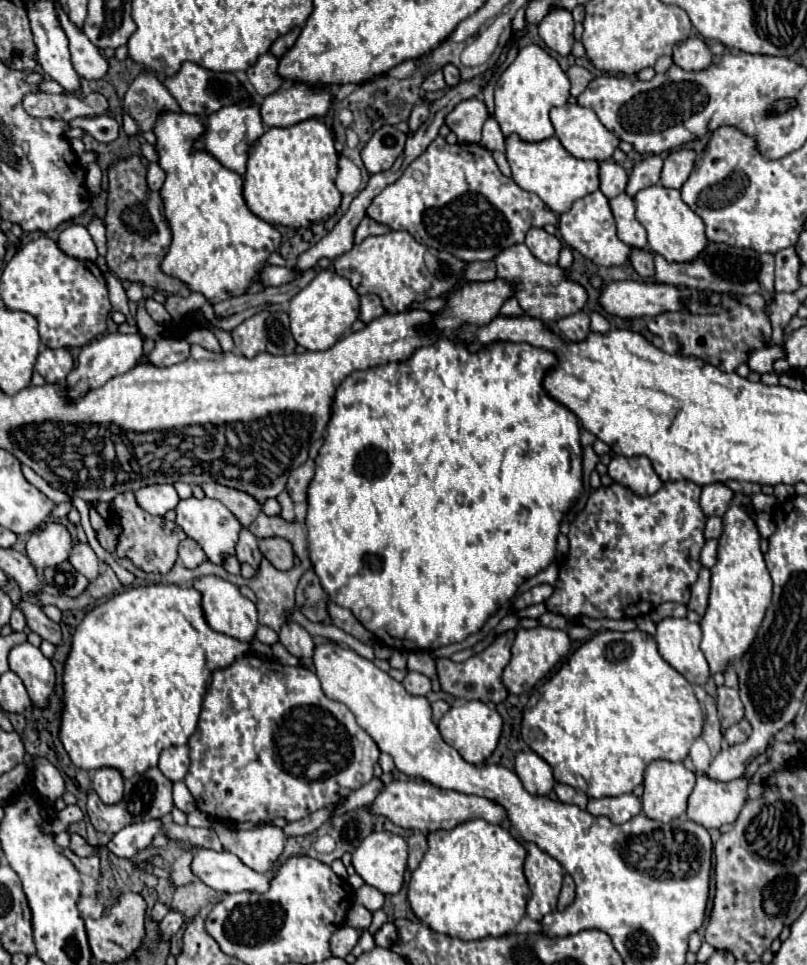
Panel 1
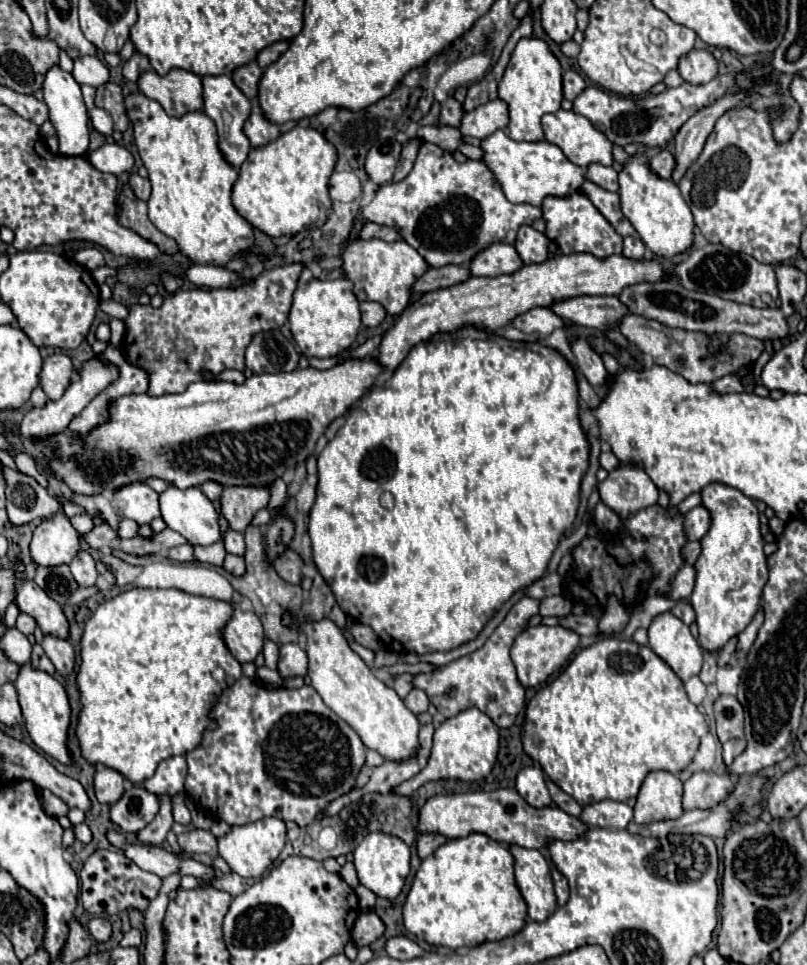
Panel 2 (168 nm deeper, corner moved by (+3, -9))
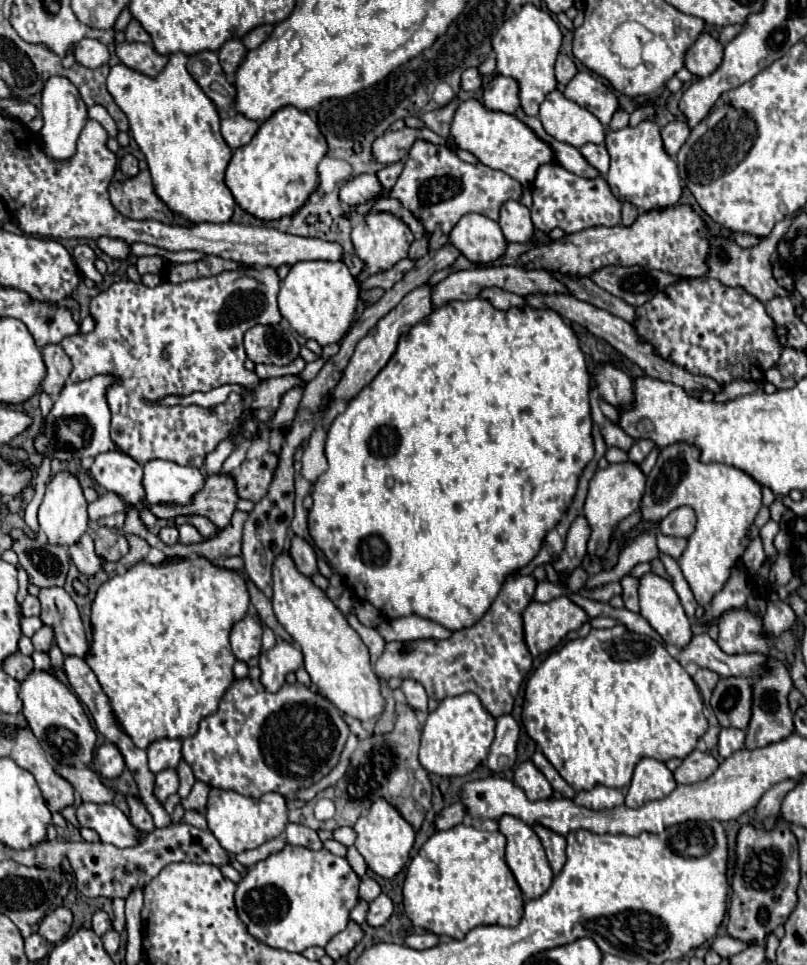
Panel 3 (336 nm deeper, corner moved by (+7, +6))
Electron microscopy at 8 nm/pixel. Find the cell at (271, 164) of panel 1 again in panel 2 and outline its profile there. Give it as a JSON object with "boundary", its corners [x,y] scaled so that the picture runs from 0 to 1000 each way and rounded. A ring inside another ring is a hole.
{"boundary":[[[367,130],[342,146],[310,156],[290,190],[287,212],[312,235],[335,246],[367,244],[379,235],[399,235],[404,219],[411,212],[406,204],[406,185],[414,171],[414,150],[392,134]]]}

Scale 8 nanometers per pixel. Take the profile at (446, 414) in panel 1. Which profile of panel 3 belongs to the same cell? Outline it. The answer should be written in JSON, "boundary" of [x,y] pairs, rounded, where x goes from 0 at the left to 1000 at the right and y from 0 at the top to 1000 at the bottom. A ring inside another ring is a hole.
{"boundary":[[[597,309],[580,313],[565,311],[540,319],[533,325],[533,334],[518,334],[496,348],[493,363],[483,375],[431,417],[429,425],[414,433],[401,462],[406,487],[397,491],[387,506],[389,526],[382,535],[382,547],[389,564],[401,572],[416,595],[429,599],[439,618],[456,622],[481,642],[515,636],[555,653],[587,649],[617,618],[625,601],[664,578],[677,553],[691,543],[714,512],[716,495],[736,473],[729,404],[731,388],[716,350],[689,323],[662,321],[657,317],[622,323]]]}

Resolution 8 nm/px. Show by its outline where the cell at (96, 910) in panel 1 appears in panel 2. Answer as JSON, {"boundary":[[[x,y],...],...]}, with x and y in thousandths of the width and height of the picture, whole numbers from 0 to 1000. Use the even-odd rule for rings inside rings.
{"boundary":[[[114,950],[112,956],[109,956],[109,961],[112,961],[114,971],[116,971],[121,977],[131,977],[131,975],[136,975],[136,971],[139,971],[139,959],[136,959],[134,952]]]}

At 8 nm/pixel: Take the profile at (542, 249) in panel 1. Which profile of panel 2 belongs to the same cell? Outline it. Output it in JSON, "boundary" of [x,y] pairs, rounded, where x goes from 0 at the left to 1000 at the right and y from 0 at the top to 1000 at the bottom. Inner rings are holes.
{"boundary":[[[647,233],[639,244],[637,252],[644,268],[657,275],[657,273],[672,273],[679,268],[679,248],[674,241],[659,237],[657,233]]]}

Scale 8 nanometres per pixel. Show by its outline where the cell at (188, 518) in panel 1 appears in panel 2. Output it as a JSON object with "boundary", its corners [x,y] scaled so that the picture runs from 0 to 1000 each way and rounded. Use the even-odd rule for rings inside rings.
{"boundary":[[[211,505],[198,511],[198,532],[203,542],[228,554],[238,565],[263,565],[275,559],[273,546],[270,546],[270,532],[265,530],[263,519],[250,511],[248,505],[233,505],[233,507],[221,507]]]}

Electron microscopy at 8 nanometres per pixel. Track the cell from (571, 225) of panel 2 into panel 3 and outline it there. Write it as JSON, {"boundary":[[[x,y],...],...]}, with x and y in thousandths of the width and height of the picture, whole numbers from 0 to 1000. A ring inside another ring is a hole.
{"boundary":[[[674,170],[667,174],[664,187],[657,193],[659,199],[659,230],[667,238],[679,242],[684,236],[696,236],[701,242],[719,240],[724,236],[734,234],[766,234],[768,232],[768,216],[771,209],[758,203],[751,187],[736,184],[726,187],[719,182],[711,182],[709,178],[701,178],[694,170]]]}

